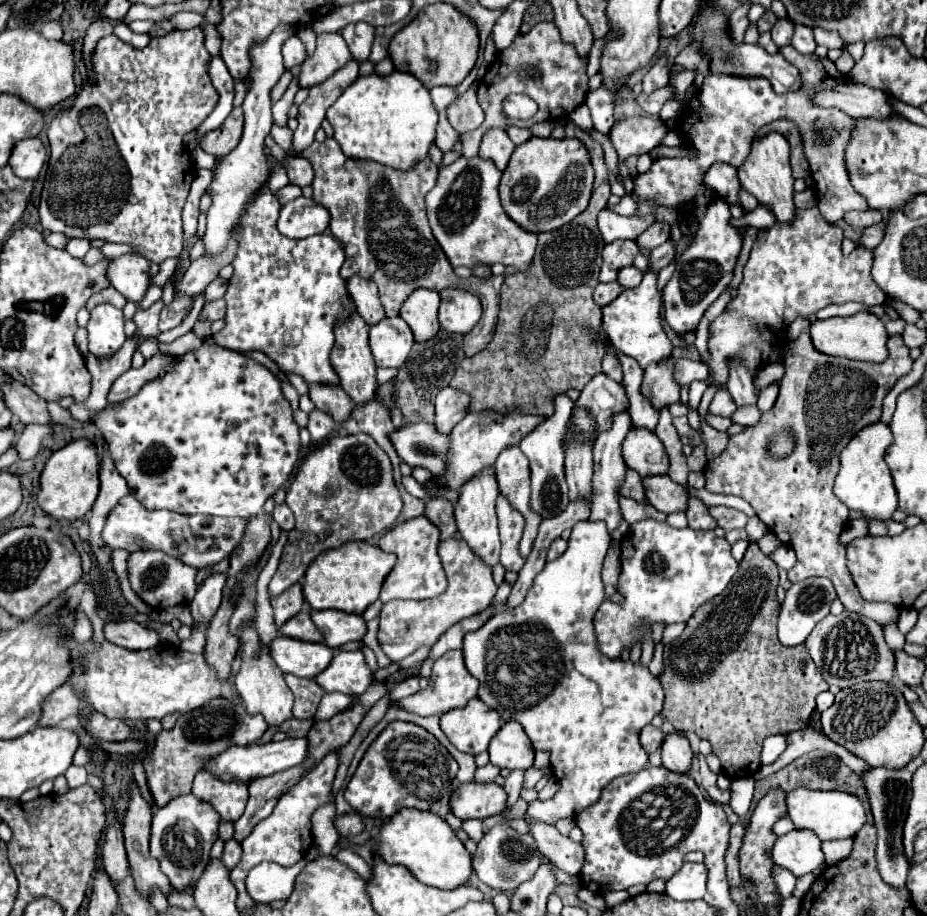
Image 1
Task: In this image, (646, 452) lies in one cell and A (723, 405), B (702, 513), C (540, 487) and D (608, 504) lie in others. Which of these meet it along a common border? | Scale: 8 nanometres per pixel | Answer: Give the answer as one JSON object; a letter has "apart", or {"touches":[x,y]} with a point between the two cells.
{"A":"apart","B":"apart","C":"apart","D":{"touches":[621,446]}}

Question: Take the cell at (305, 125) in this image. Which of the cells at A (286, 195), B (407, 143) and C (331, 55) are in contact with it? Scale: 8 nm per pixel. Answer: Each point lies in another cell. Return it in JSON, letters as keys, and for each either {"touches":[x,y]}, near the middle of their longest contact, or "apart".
{"A":"apart","B":{"touches":[340,95]},"C":{"touches":[330,75]}}

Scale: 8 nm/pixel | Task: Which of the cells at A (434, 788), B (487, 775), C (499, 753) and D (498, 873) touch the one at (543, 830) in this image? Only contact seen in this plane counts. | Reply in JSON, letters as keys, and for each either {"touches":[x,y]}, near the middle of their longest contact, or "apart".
{"A":"apart","B":"apart","C":"apart","D":{"touches":[536,843]}}

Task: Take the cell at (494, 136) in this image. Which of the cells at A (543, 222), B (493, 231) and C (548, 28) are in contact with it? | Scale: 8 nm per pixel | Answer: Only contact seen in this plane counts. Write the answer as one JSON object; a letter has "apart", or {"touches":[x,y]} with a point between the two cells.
{"A":{"touches":[509,158]},"B":{"touches":[491,161]},"C":{"touches":[485,134]}}

